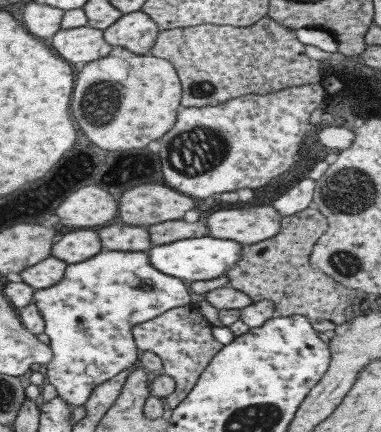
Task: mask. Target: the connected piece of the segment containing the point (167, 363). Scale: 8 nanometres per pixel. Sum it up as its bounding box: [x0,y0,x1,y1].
[130,303,222,409]

